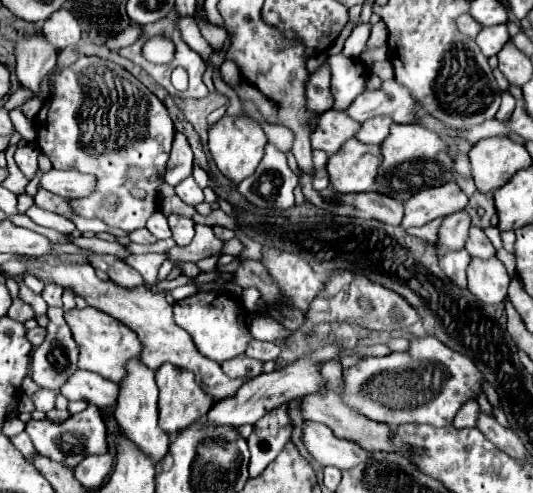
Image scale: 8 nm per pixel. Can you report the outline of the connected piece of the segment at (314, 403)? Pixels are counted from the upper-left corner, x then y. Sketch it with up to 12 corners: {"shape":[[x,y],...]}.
{"shape":[[308,394],[302,416],[364,450],[396,452],[390,426],[348,408],[338,394]]}

